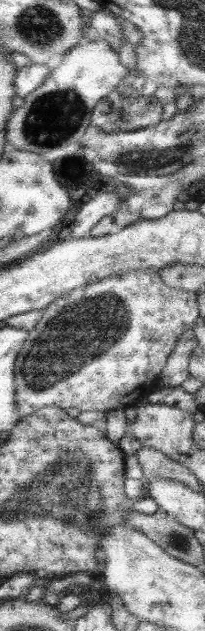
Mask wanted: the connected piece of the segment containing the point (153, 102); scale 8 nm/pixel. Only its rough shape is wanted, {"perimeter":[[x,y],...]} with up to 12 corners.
{"perimeter":[[121,79],[88,125],[134,132],[158,124],[162,105]]}

